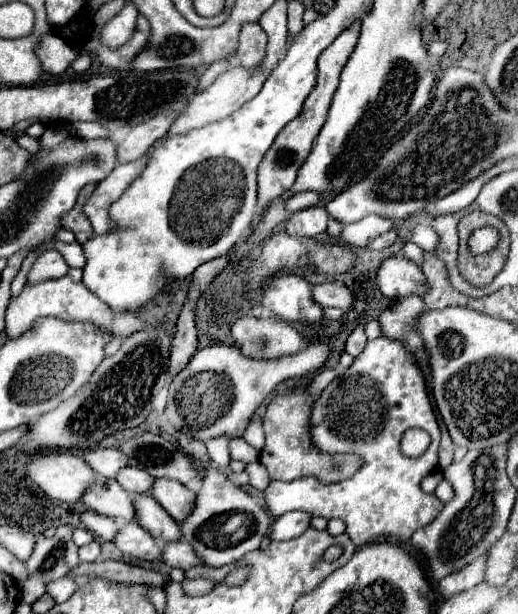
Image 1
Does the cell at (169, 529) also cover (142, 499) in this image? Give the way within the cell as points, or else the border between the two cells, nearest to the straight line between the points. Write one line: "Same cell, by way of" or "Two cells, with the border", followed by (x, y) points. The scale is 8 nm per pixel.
Same cell, by way of (157, 513)

